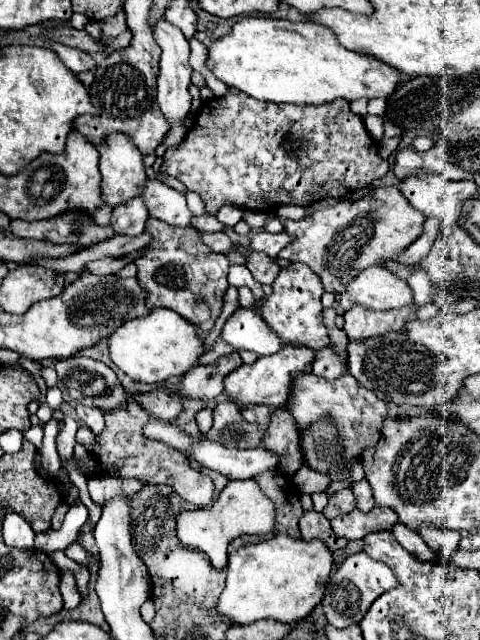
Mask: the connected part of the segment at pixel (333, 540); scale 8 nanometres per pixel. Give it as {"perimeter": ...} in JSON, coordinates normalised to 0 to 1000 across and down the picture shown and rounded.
{"perimeter":[[[652,797],[635,800],[627,806],[623,828],[627,828],[627,841],[631,844],[665,841],[665,844],[673,844],[685,853],[685,859],[706,859],[706,856],[723,853],[719,841],[706,841],[706,838],[694,834],[685,813],[669,800],[652,800]]]}

